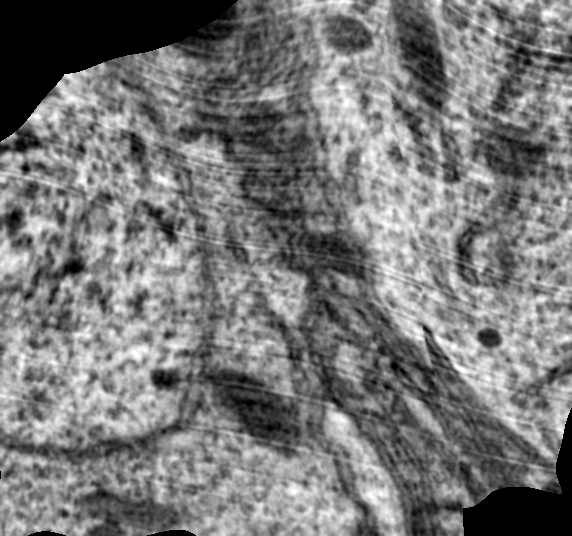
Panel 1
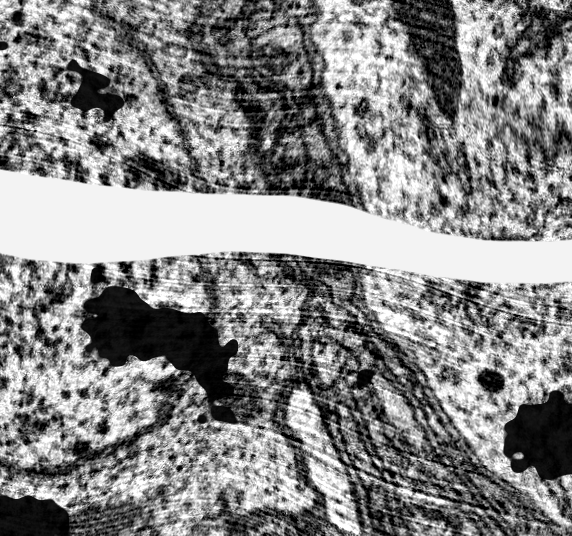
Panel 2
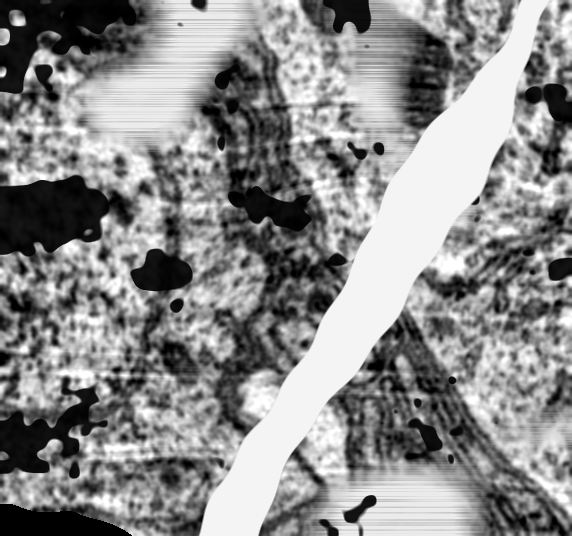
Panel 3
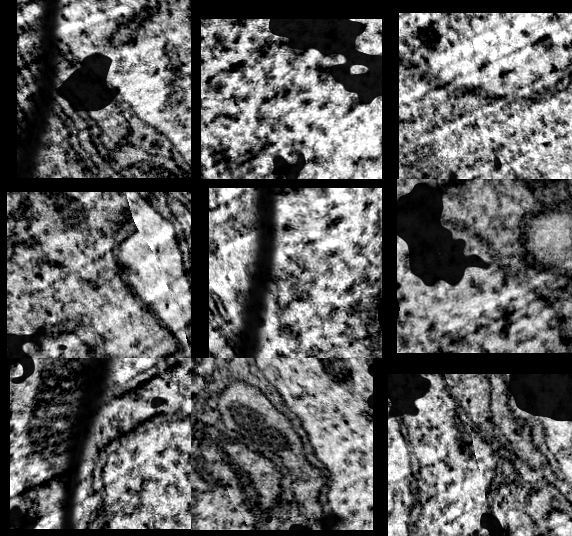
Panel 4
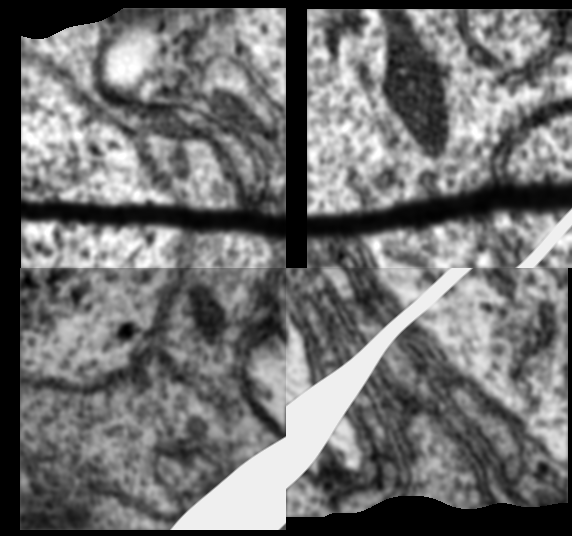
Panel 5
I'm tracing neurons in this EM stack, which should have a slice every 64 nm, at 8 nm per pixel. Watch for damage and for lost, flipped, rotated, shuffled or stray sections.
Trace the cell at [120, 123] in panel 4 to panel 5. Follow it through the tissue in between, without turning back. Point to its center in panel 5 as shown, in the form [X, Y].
[505, 445]

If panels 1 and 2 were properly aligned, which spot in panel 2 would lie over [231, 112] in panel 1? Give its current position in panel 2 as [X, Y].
[244, 51]

